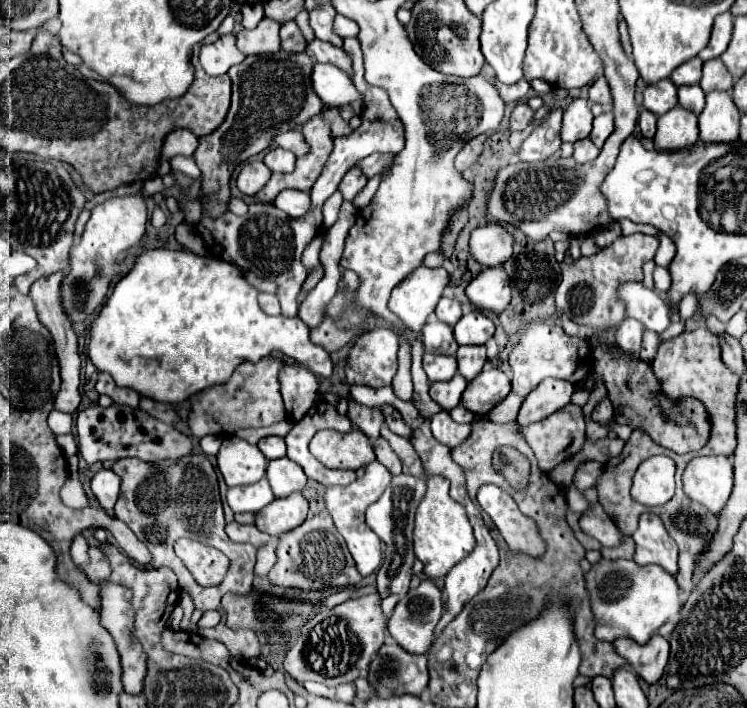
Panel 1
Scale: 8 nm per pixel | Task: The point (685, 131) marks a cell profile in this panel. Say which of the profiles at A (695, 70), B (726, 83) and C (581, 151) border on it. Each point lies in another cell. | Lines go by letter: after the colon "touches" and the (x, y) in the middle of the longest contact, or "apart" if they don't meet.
A: apart
B: apart
C: apart

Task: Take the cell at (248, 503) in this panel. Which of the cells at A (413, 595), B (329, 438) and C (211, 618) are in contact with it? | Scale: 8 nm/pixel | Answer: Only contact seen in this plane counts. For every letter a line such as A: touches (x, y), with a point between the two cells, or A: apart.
A: apart
B: apart
C: apart

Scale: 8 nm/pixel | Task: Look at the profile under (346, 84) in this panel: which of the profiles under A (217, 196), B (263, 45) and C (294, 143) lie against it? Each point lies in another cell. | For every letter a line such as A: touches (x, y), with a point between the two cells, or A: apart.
A: touches (312, 87)
B: apart
C: apart

